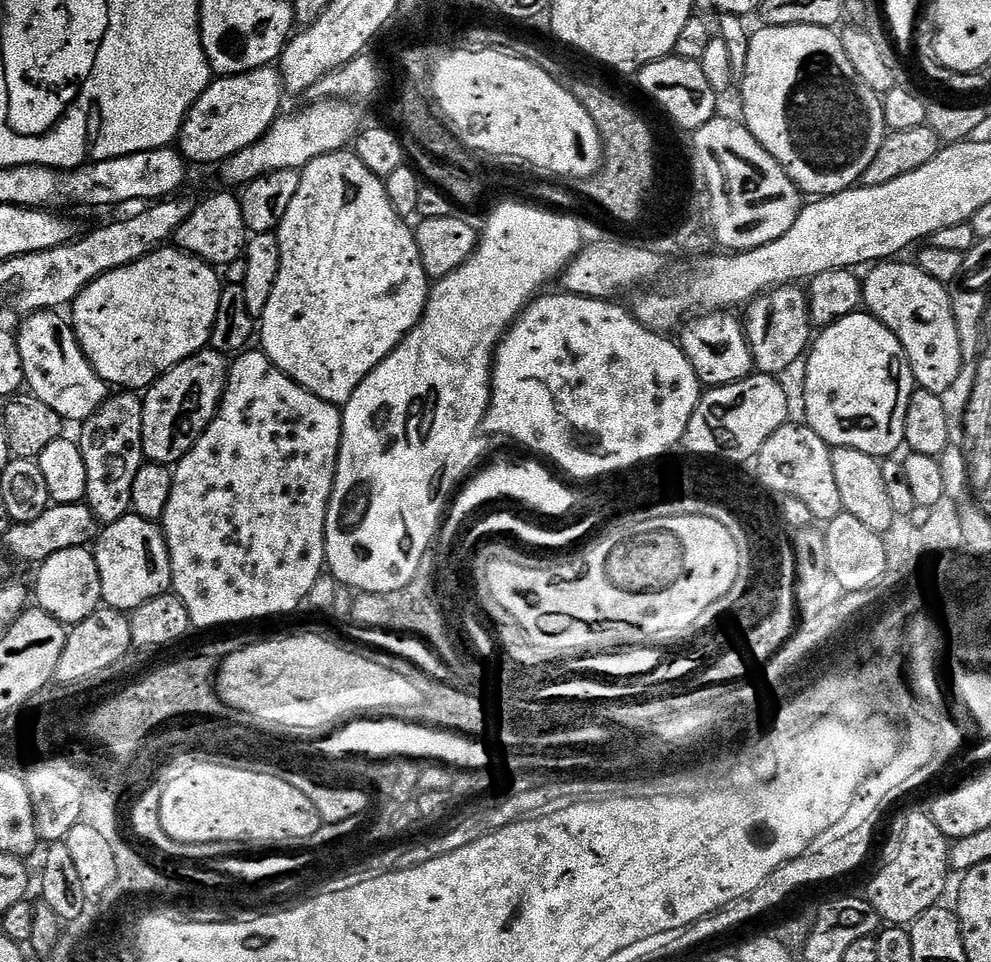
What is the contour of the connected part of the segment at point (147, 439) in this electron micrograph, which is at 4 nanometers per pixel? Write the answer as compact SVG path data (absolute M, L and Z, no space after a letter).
M205 350L186 358L143 393L142 442L145 461L175 466L202 439L204 431L220 411L230 364L220 353Z

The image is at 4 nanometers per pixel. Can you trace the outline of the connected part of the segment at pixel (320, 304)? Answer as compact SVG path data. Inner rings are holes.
M352 150L331 152L325 156L314 158L300 172L298 194L294 194L294 202L286 210L286 218L282 218L278 229L282 262L278 270L278 282L274 282L274 294L270 294L270 302L266 302L266 310L258 320L258 344L264 355L270 358L272 365L285 372L295 384L301 384L310 394L322 398L327 404L343 406L358 390L358 386L366 379L382 361L388 357L399 344L408 337L415 328L420 315L428 304L430 281L422 266L422 258L418 254L416 237L411 227L407 228L405 221L394 210L384 180L375 176Z

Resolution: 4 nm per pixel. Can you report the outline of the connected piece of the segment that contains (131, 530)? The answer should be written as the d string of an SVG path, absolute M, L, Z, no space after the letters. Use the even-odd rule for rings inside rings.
M129 514L118 522L103 525L94 541L98 575L101 578L101 598L107 607L130 614L142 602L165 595L172 586L170 554L163 531L153 521Z

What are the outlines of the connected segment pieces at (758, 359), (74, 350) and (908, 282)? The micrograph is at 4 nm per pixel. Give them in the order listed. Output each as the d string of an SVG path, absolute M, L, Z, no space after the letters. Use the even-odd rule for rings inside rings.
M781 284L779 288L763 292L747 305L748 317L743 317L744 332L752 351L752 363L761 373L778 374L790 366L790 362L801 359L809 351L814 336L814 325L808 316L808 293L796 284Z
M49 310L33 312L23 317L24 325L21 326L20 332L15 333L15 338L22 358L24 383L27 391L37 396L42 402L46 402L46 406L50 406L50 410L54 410L54 414L58 414L61 420L83 422L103 406L110 395L110 386L105 380L100 379L100 375L90 366L86 354L76 340L76 331L73 330L71 323L65 317L63 320L60 315L59 311Z
M880 262L862 280L863 307L892 331L912 364L912 377L919 387L931 392L949 390L962 370L962 346L952 309L952 297L945 285L939 284L915 263Z

